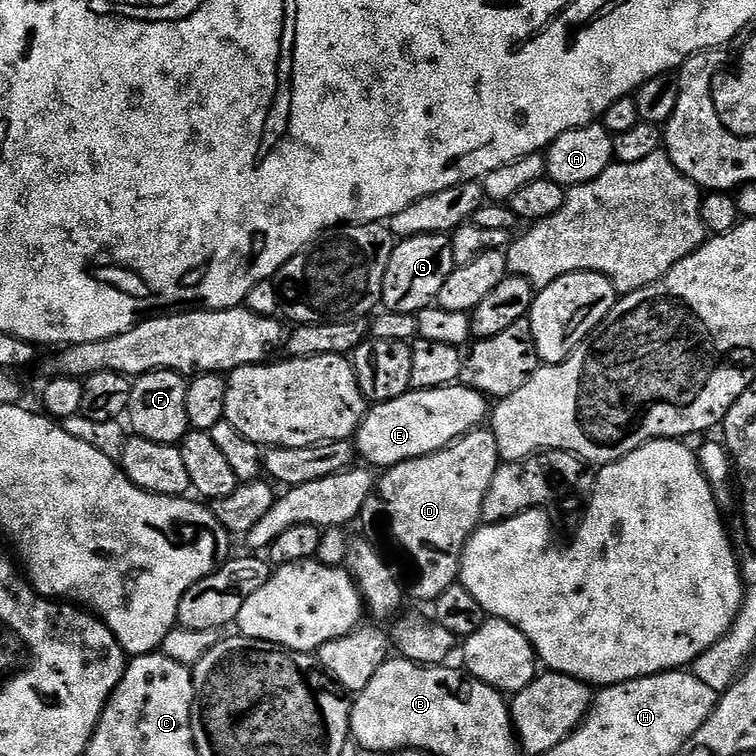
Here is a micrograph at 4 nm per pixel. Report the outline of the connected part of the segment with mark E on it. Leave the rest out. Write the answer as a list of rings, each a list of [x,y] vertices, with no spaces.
[[[449,386],[421,392],[410,390],[390,402],[372,404],[365,411],[354,443],[361,461],[369,460],[364,462],[377,464],[380,470],[387,470],[395,464],[449,448],[461,436],[481,427],[489,416],[489,401],[472,388]]]

